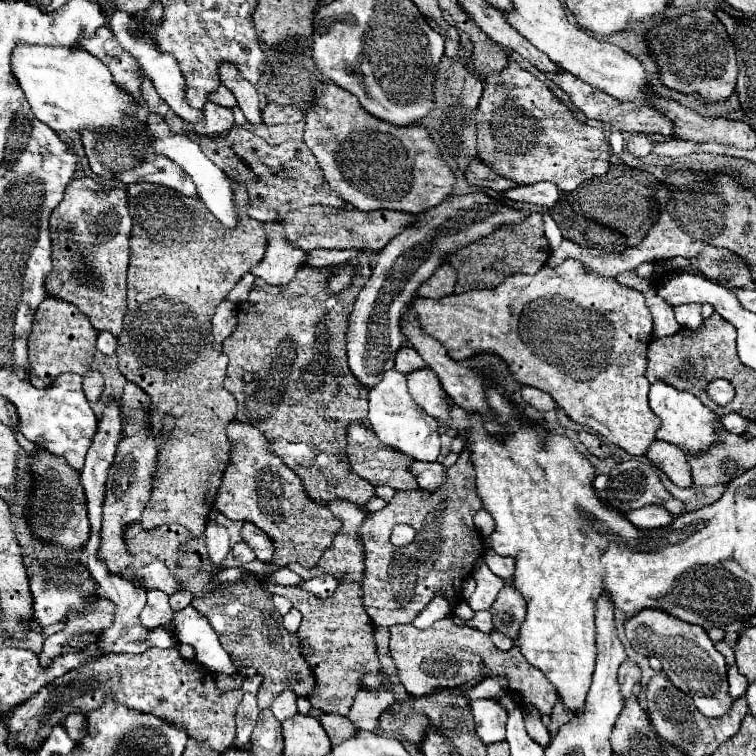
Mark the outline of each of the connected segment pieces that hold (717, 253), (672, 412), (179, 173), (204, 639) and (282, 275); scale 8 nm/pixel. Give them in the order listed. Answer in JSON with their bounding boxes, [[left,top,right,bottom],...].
[[691,245,753,287],[649,379,717,453],[131,155,197,197],[173,605,239,675],[251,223,307,285]]

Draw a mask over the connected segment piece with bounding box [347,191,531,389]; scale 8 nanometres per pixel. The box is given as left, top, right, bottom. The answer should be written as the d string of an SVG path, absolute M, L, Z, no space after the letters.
M477 191L477 193L469 193L469 195L451 195L441 205L437 205L433 211L427 211L427 213L419 215L419 221L415 225L407 227L391 243L387 243L387 247L377 253L377 265L373 269L373 275L367 281L367 285L361 289L361 293L359 293L359 297L355 301L353 313L349 317L347 357L349 357L349 369L351 369L351 373L357 375L357 379L361 379L361 383L365 383L365 387L369 387L369 389L373 385L377 385L377 381L381 381L381 375L387 369L393 367L395 353L403 345L403 333L399 329L399 319L405 313L405 309L409 307L411 299L417 295L419 285L433 275L433 271L443 263L443 259L451 251L457 251L459 247L475 241L479 237L485 237L485 235L493 233L501 225L519 223L519 221L527 219L529 215L531 215L531 211L509 207L501 199L489 197L485 191Z

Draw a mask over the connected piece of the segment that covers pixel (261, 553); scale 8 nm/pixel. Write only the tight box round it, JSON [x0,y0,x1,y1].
[243,523,275,563]

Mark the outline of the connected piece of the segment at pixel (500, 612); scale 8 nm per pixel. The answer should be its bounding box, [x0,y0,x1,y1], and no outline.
[489,585,527,641]

